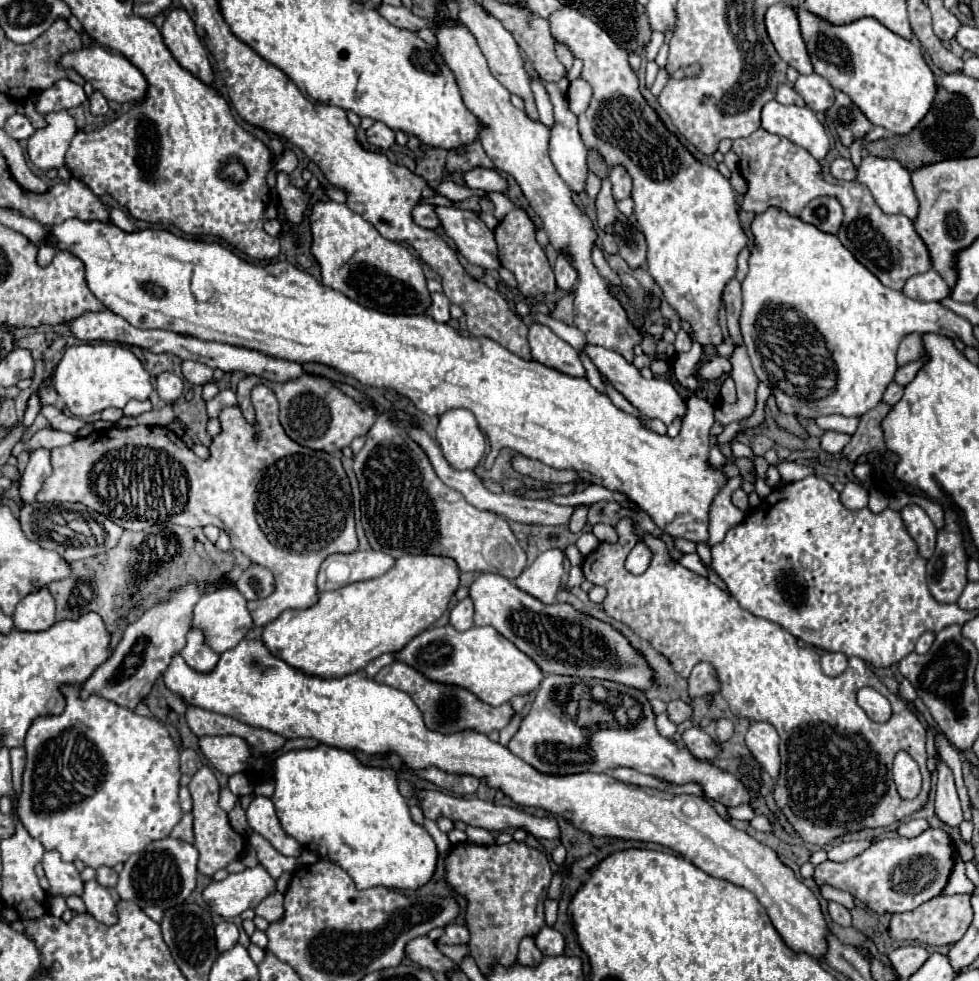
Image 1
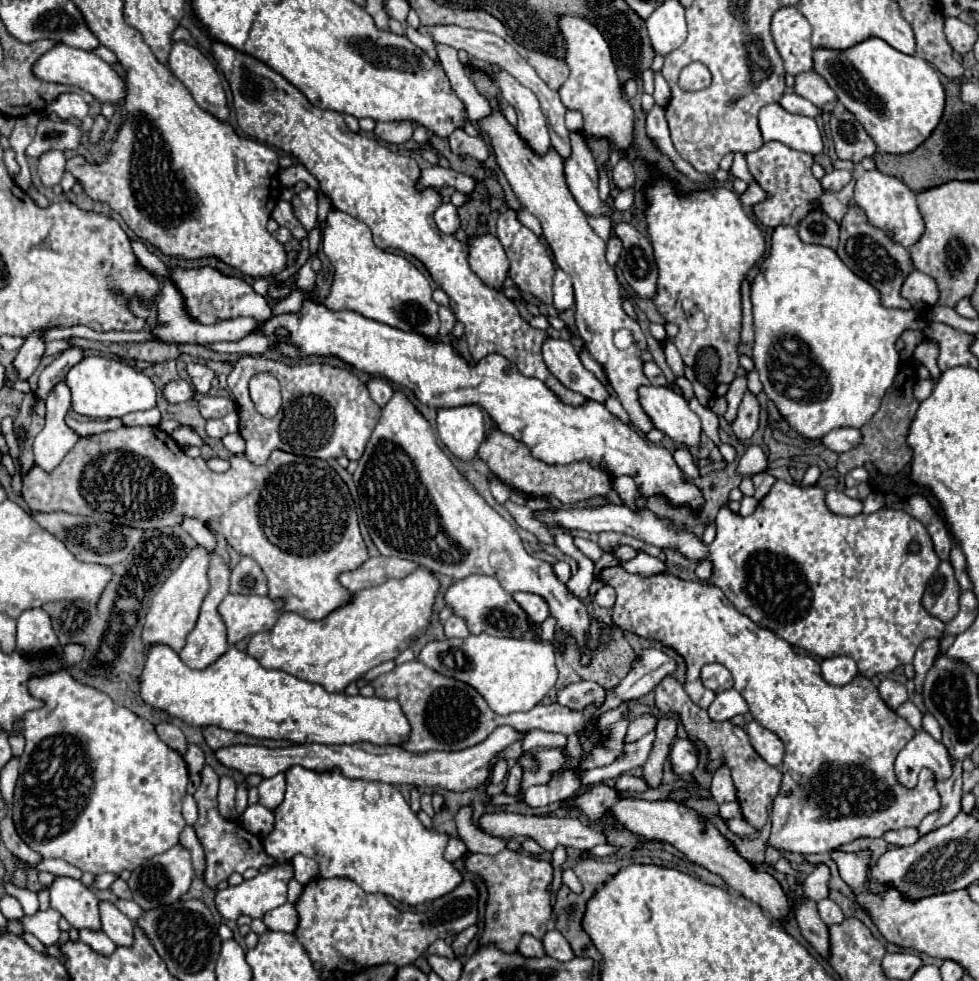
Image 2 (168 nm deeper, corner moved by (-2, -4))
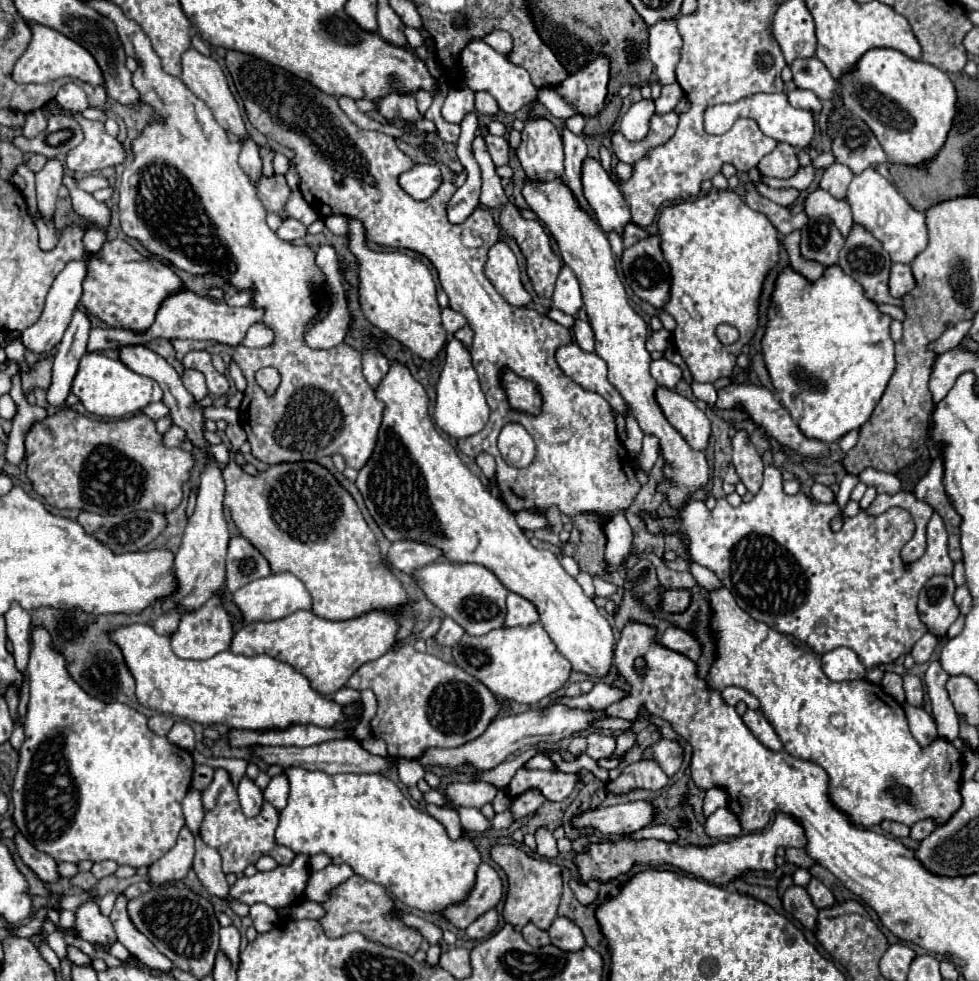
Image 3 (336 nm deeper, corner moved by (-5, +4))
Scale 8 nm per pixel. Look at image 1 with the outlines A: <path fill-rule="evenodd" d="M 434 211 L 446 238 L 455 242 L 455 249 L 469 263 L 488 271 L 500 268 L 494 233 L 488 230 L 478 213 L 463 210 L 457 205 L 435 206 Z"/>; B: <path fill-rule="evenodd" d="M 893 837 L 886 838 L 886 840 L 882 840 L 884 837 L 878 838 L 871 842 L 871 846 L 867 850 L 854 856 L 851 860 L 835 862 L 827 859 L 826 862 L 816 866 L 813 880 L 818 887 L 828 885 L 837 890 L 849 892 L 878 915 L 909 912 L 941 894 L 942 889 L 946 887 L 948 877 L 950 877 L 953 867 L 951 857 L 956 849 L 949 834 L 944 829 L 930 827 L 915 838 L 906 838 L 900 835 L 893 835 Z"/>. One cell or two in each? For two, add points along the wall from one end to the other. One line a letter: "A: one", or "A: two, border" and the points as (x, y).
A: one
B: one

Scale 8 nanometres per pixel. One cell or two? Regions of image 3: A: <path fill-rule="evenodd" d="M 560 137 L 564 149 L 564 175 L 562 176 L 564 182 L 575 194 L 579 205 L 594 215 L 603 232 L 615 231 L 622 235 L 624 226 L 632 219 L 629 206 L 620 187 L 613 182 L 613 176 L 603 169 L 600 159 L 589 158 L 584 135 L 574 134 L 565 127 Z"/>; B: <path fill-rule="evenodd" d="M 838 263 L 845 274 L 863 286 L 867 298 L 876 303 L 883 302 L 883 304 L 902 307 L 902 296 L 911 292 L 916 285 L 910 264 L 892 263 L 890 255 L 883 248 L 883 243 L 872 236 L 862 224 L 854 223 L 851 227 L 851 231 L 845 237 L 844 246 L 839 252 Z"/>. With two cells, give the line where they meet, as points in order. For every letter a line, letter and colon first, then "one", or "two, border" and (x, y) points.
A: two, border (587, 155), (582, 160), (580, 184), (584, 200), (592, 212)
B: two, border (892, 263), (888, 278), (888, 290), (892, 295), (901, 297)

